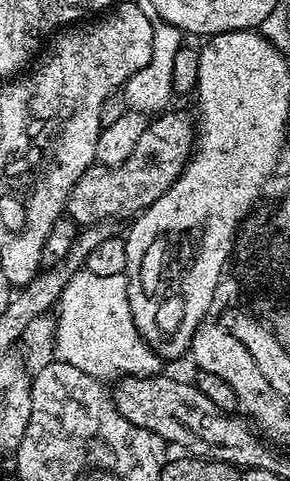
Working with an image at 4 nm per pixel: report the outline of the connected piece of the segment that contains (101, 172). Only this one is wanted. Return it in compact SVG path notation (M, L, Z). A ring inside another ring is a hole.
M161 114L154 124L146 123L131 154L121 164L109 167L94 163L69 192L67 216L77 226L113 222L116 216L129 216L149 208L179 178L195 143L195 124L185 116Z

